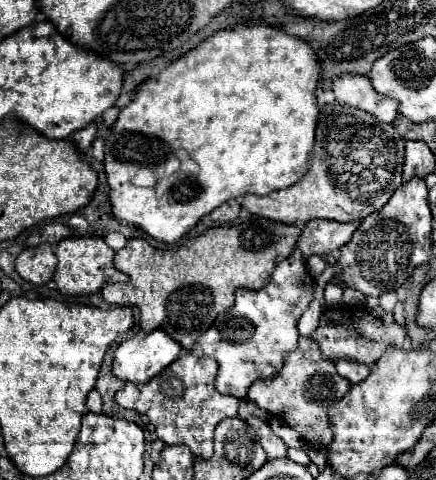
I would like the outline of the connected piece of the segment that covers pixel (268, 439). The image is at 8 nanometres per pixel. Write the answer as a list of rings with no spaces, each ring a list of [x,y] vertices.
[[[249,418],[249,426],[257,432],[257,438],[259,438],[261,446],[267,452],[269,458],[285,458],[287,456],[285,442],[271,432],[271,428],[269,428],[267,422],[263,422],[259,418]]]

